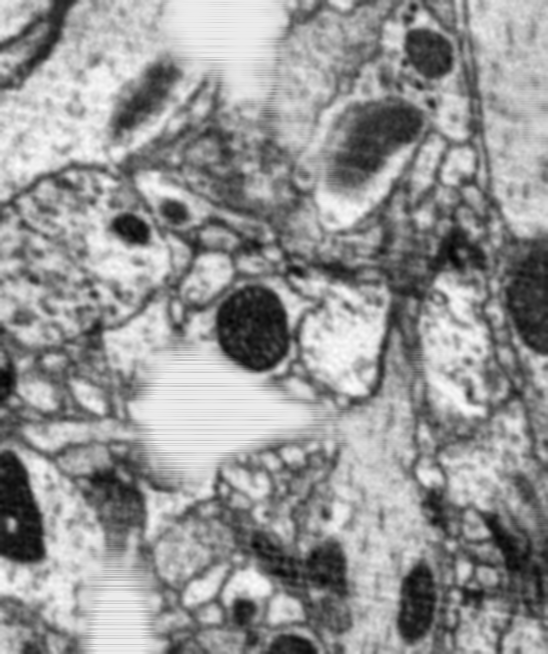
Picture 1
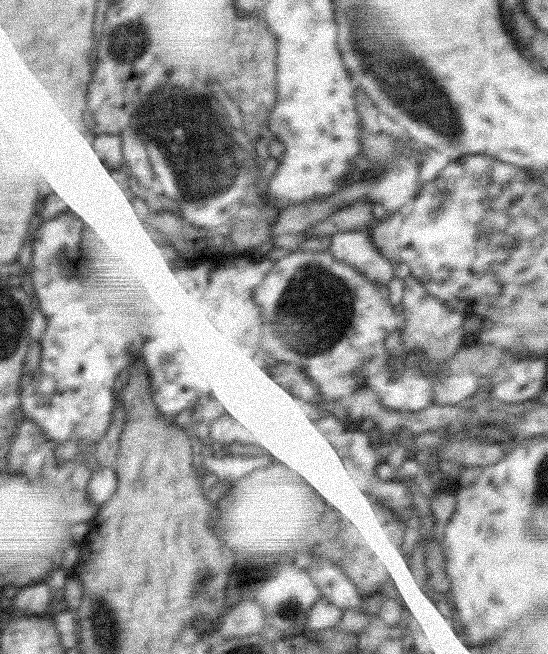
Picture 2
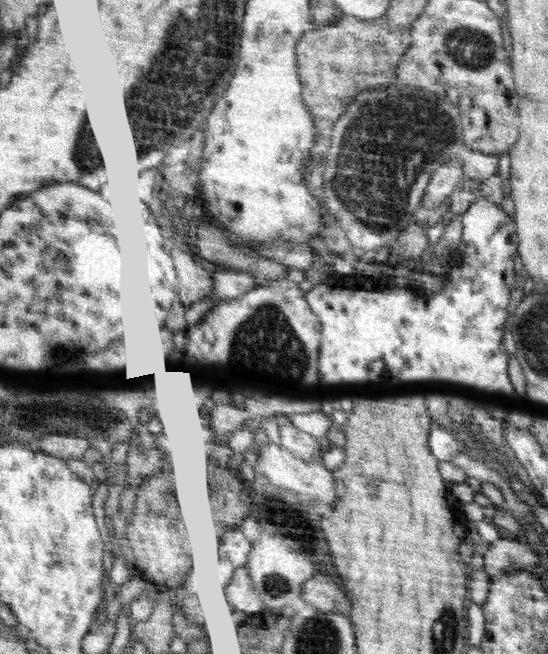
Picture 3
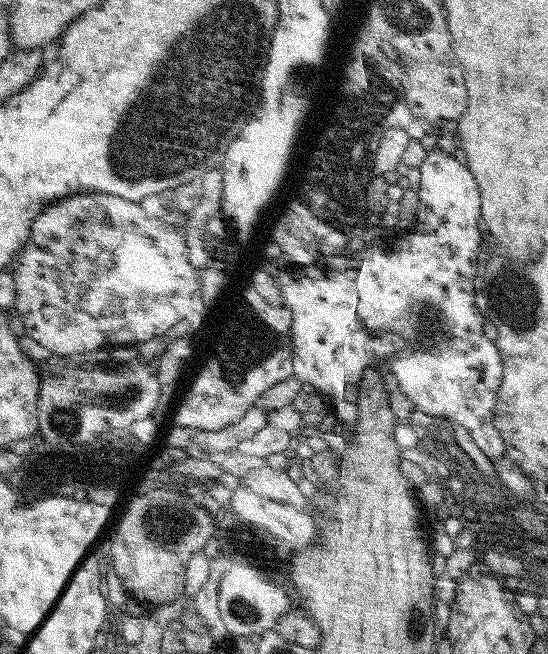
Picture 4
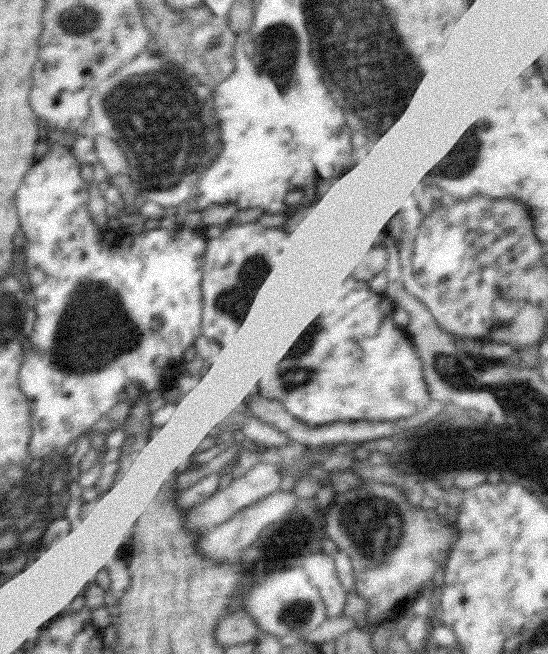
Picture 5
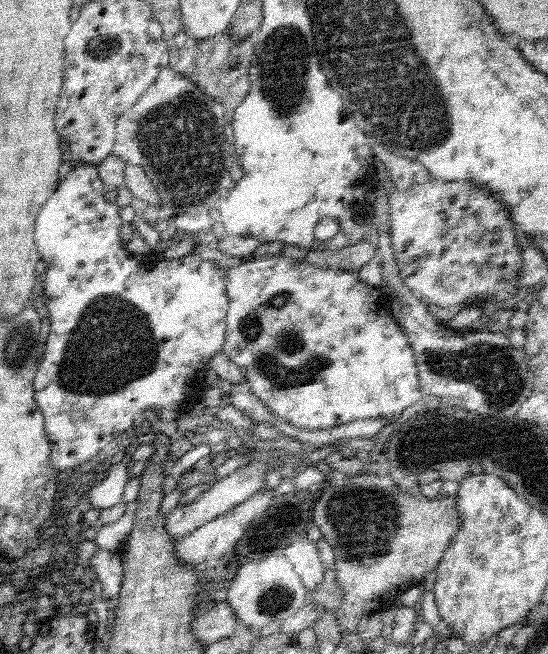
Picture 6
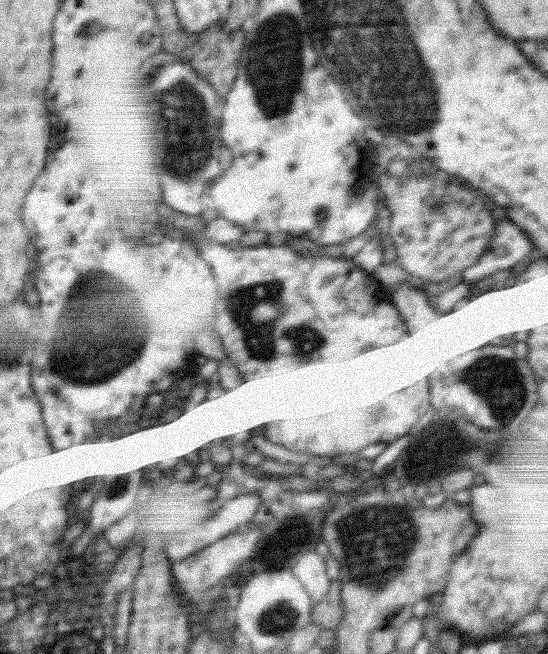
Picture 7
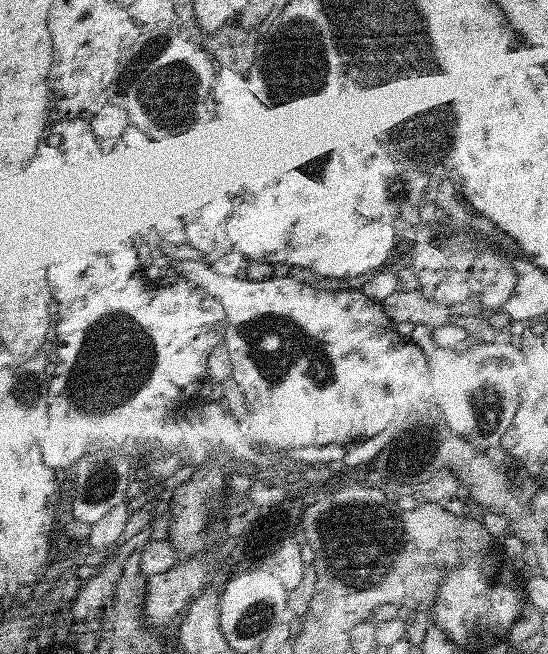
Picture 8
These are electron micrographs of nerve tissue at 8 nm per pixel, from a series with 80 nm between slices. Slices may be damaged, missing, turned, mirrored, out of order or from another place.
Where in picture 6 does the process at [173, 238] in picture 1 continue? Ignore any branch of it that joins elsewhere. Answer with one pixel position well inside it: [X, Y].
[351, 259]

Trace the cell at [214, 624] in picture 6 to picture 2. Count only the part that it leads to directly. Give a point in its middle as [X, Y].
[243, 619]

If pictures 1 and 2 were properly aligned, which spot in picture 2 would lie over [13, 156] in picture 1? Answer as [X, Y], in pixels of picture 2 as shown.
[547, 146]

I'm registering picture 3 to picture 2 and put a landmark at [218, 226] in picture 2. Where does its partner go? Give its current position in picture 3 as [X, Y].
[356, 246]

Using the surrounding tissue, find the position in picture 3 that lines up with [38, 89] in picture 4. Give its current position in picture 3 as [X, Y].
[9, 85]

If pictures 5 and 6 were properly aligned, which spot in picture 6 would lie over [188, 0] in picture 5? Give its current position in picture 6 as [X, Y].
[208, 22]

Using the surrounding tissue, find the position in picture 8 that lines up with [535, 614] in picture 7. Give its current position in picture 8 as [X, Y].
[524, 640]

